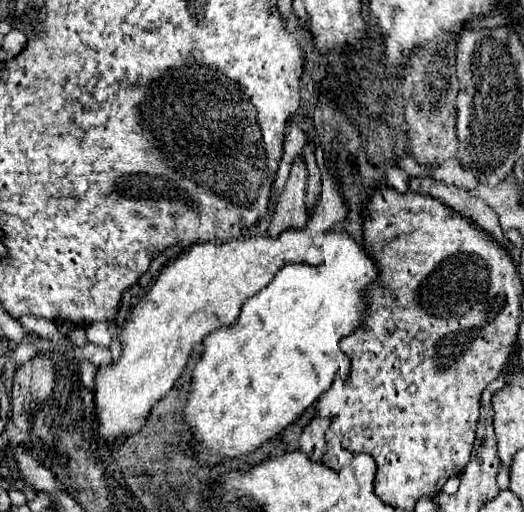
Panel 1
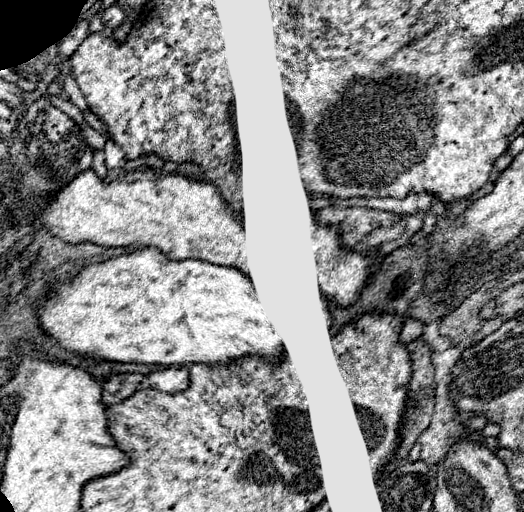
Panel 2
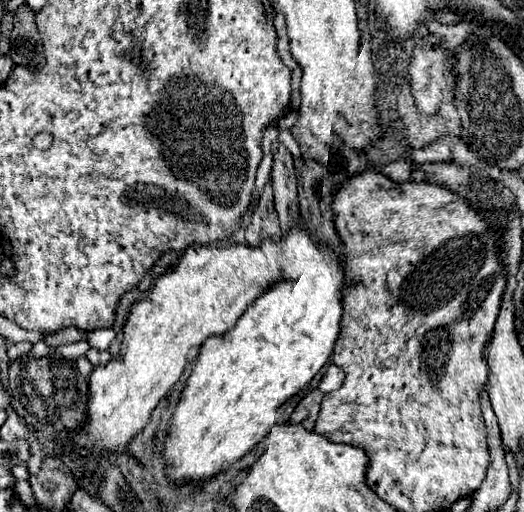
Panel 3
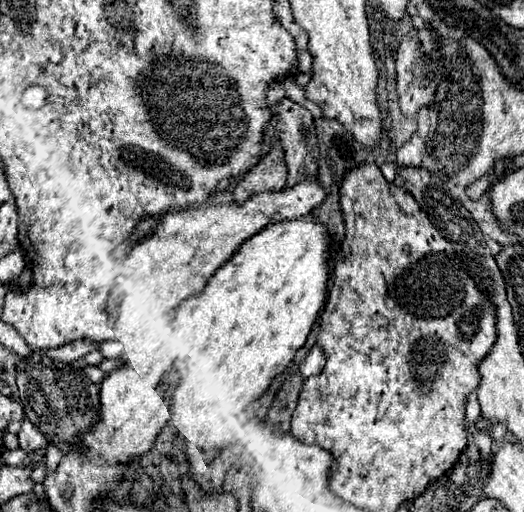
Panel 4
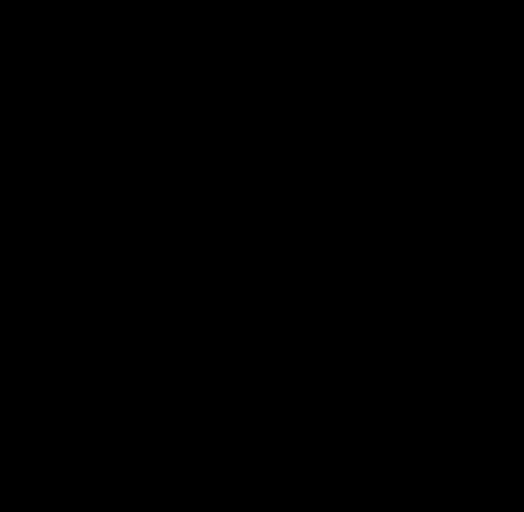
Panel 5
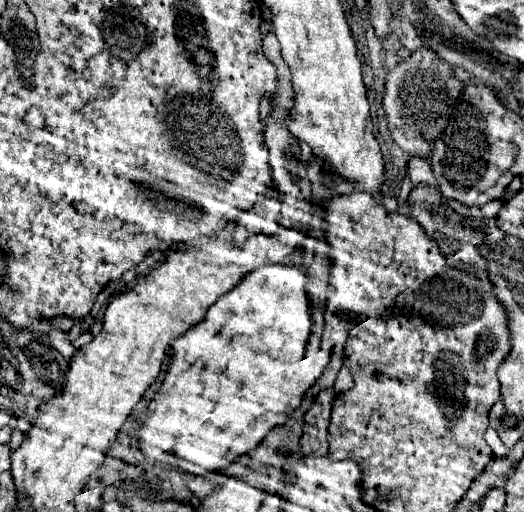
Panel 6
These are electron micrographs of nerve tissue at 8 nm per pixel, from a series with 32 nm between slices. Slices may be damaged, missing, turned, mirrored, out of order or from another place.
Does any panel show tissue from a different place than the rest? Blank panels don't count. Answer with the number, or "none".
none

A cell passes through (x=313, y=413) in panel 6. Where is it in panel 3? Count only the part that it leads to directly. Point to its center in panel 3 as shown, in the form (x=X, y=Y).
(x=306, y=414)

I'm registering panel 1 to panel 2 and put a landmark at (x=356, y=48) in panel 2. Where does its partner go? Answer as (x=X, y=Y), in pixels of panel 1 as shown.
(x=114, y=89)

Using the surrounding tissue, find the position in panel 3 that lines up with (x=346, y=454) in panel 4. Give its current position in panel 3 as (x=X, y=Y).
(x=376, y=454)

